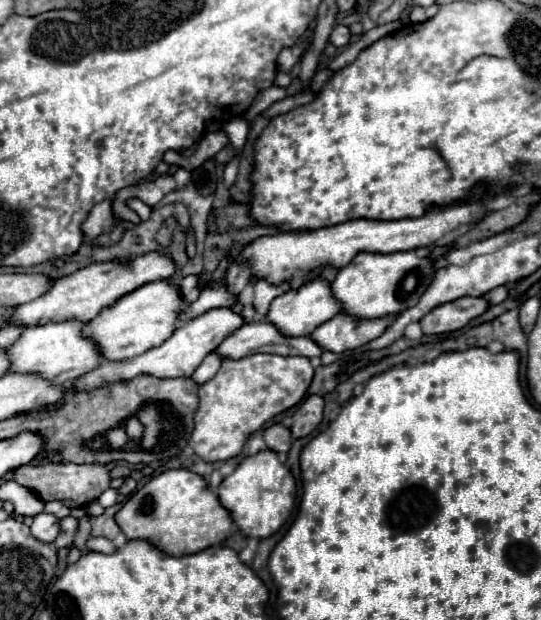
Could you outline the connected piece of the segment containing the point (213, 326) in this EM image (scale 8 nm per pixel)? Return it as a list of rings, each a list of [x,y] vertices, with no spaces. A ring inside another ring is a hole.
[[[231,309],[207,311],[205,315],[199,315],[199,317],[189,319],[183,325],[179,325],[173,331],[173,335],[165,343],[161,343],[159,347],[153,347],[153,349],[149,349],[143,355],[133,357],[133,359],[105,361],[105,363],[101,363],[101,367],[95,367],[93,371],[87,371],[85,375],[75,379],[73,383],[81,383],[81,391],[95,391],[95,389],[105,387],[105,385],[113,385],[113,383],[119,383],[119,381],[129,381],[129,379],[133,379],[141,373],[147,373],[147,375],[153,375],[153,377],[159,377],[159,379],[173,379],[177,375],[191,377],[193,371],[199,367],[199,363],[205,359],[205,355],[215,351],[217,345],[227,335],[231,335],[235,329],[239,329],[241,325],[243,325],[241,315],[233,313]]]

